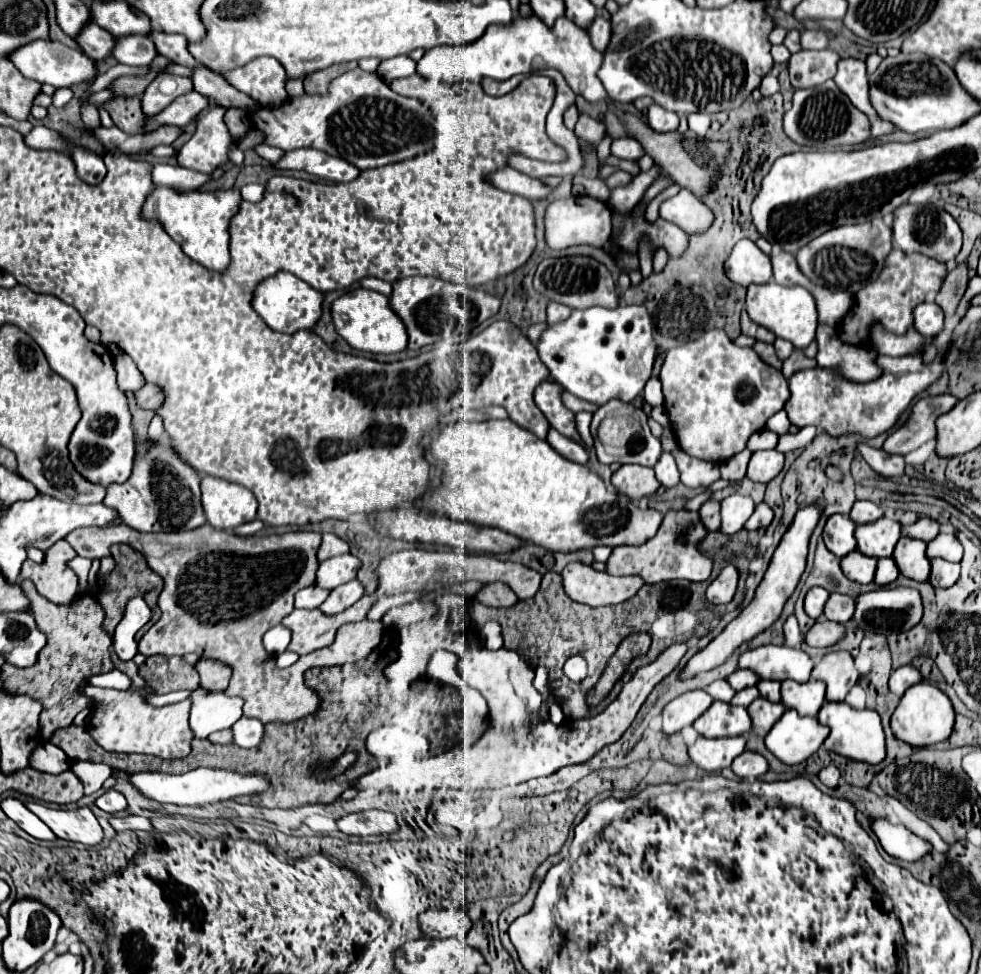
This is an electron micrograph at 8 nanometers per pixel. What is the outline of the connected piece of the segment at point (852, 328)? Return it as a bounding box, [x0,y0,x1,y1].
[837,249,953,345]

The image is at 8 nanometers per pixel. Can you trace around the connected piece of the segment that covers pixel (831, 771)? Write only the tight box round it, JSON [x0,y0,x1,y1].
[819,765,839,787]

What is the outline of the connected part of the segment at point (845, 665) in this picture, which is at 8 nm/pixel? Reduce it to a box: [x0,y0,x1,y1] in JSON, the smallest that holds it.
[811,651,859,701]

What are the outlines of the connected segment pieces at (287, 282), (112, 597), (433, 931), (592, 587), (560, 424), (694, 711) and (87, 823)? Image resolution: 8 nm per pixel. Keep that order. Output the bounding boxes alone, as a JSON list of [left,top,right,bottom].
[[251,273,323,333],[99,545,163,635],[417,911,471,939],[561,563,643,607],[535,383,581,443],[663,689,713,733],[27,801,103,845]]

